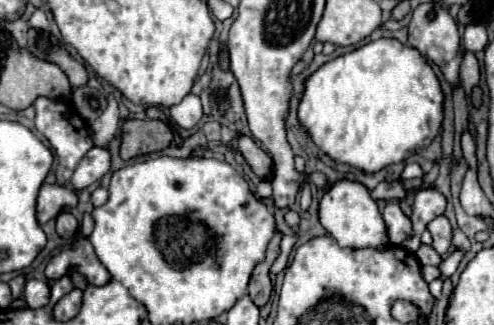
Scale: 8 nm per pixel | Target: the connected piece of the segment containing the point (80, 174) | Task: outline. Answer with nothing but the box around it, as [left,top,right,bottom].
[71,148,109,190]

